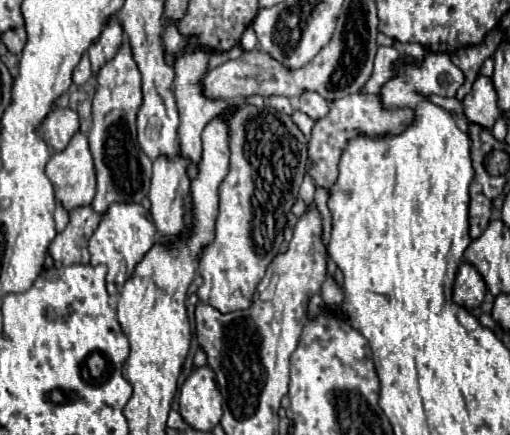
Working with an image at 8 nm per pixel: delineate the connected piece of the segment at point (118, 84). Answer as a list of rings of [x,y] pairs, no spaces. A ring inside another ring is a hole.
[[[124,43],[116,57],[100,69],[98,89],[92,103],[92,127],[88,133],[88,143],[98,177],[92,209],[100,215],[104,215],[112,203],[142,203],[148,197],[152,161],[142,157],[140,145],[136,141],[136,113],[140,105],[140,71],[132,59],[130,45]]]

